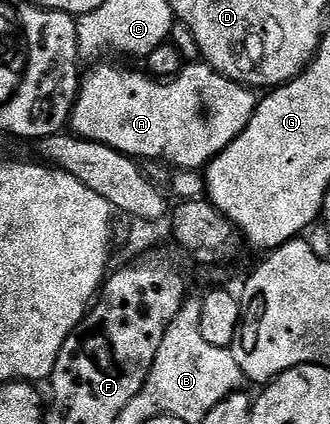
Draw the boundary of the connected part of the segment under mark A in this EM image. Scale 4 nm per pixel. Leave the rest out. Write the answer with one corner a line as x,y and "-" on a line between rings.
110,62
95,63
91,67
94,69
81,77
69,127
73,135
112,146
112,150
133,156
139,162
163,160
166,164
175,164
173,167
178,170
205,169
243,132
254,113
255,93
236,80
224,78
224,74
205,62
187,63
179,76
165,82
154,79
142,70
129,72
126,68
106,63

